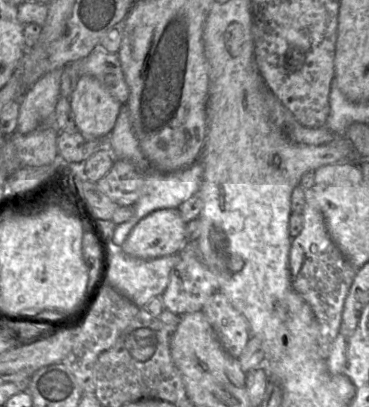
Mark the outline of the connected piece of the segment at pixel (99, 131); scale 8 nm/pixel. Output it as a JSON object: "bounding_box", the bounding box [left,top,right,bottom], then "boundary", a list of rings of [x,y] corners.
{"bounding_box":[69,76,121,139],"boundary":[[[79,76],[69,97],[77,130],[88,139],[104,139],[116,123],[121,104],[94,77]]]}

